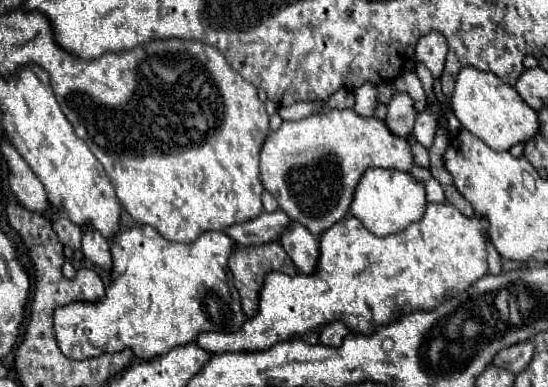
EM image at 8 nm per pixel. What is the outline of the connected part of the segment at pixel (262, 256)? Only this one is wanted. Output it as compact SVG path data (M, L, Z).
M271 241L259 247L237 247L229 257L229 271L233 273L233 285L241 295L243 313L253 317L257 311L259 289L263 285L263 273L283 271L295 275L297 267L287 257L279 241Z

